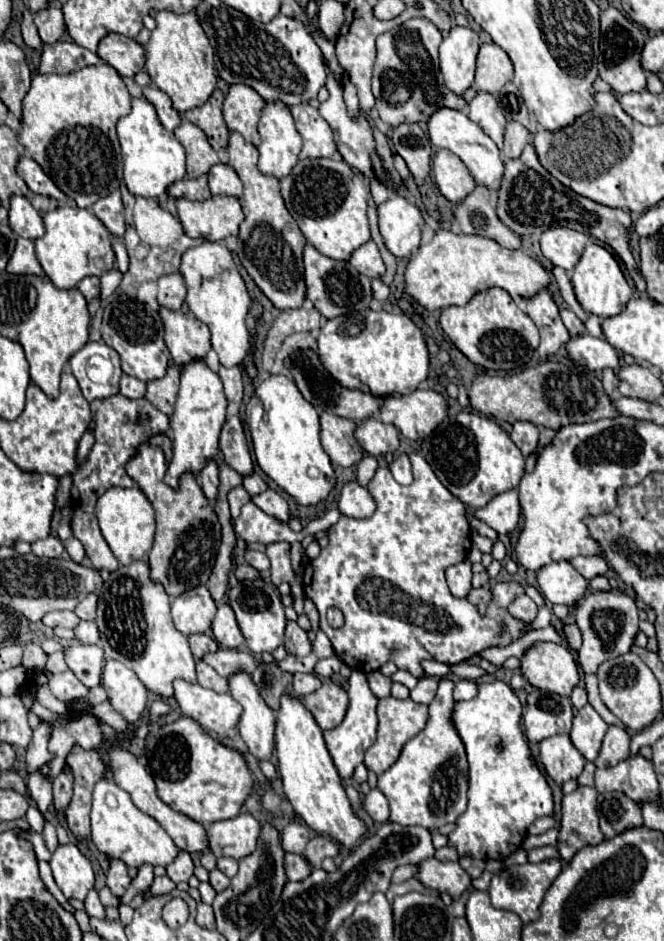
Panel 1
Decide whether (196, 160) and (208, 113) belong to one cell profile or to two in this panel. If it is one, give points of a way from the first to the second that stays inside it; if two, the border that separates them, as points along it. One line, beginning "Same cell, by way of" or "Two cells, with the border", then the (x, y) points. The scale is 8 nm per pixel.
Two cells, with the border (183, 118), (192, 122), (195, 126), (199, 126), (207, 135), (209, 144), (220, 153)

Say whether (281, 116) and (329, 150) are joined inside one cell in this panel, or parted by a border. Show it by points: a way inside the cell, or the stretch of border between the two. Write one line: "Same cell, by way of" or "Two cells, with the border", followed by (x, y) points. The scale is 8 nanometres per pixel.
Two cells, with the border (290, 107), (293, 118), (295, 119), (295, 126), (297, 132), (299, 132), (300, 137), (302, 138), (302, 148), (301, 153), (299, 154), (300, 159)

